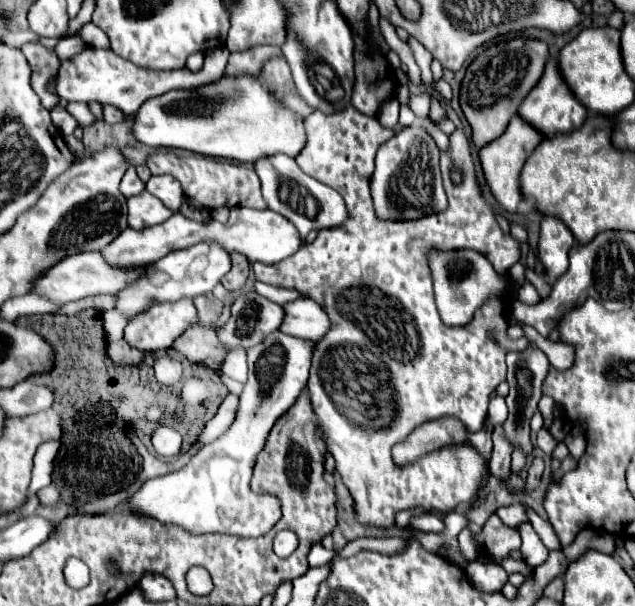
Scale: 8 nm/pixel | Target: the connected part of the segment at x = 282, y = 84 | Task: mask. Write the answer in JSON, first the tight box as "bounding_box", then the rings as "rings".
{"bounding_box":[260,55,314,115],"rings":[[[276,55],[276,57],[270,57],[266,63],[264,63],[264,69],[260,71],[262,73],[262,81],[264,85],[274,91],[274,95],[278,99],[282,99],[282,103],[294,111],[298,111],[300,115],[310,115],[314,109],[306,105],[306,101],[302,101],[302,97],[294,91],[292,87],[292,77],[290,77],[290,69],[288,69],[288,63],[284,57]]]}

